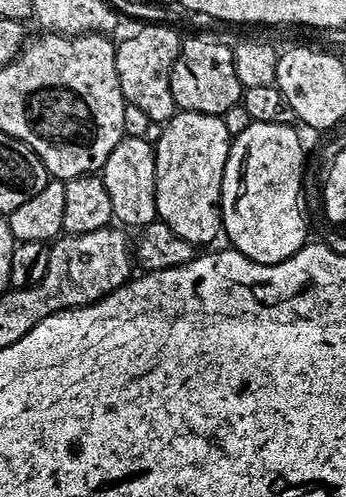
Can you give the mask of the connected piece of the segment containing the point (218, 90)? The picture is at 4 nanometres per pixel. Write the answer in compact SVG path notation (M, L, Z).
M188 39L181 44L181 52L171 69L171 97L183 111L220 115L238 106L243 88L235 73L233 47L217 39Z

